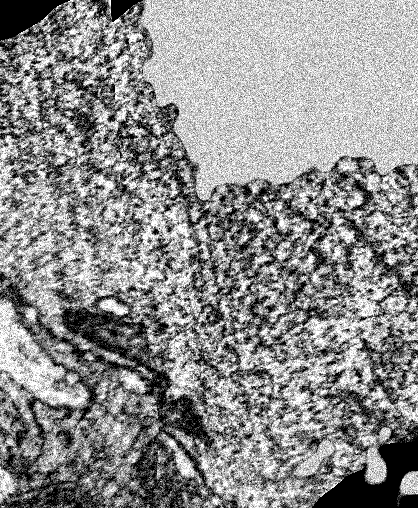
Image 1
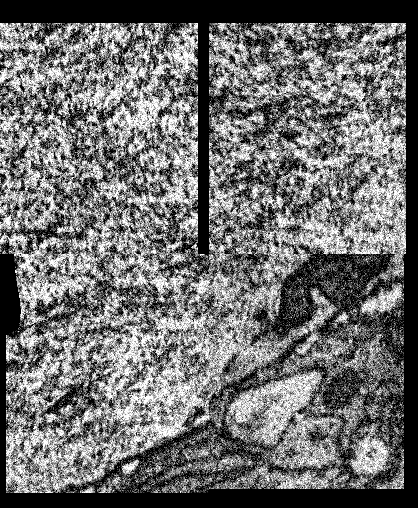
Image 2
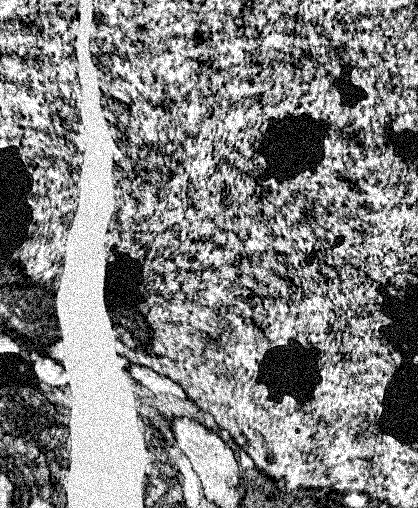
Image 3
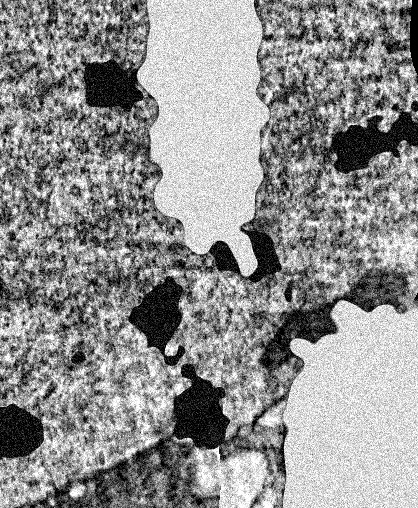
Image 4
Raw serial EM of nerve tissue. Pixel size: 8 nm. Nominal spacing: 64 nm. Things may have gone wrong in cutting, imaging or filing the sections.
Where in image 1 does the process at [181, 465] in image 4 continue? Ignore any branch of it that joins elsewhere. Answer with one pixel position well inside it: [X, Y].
[2, 340]

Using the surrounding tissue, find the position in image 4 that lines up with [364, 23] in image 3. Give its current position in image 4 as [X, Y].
[47, 13]

